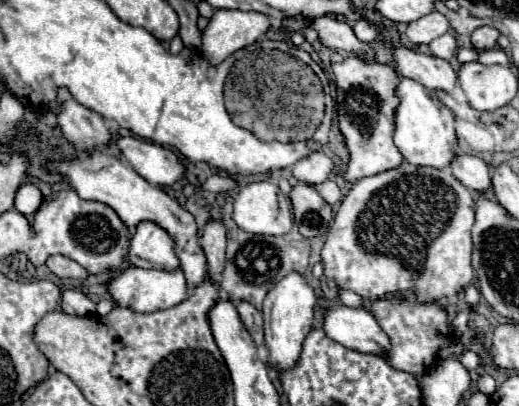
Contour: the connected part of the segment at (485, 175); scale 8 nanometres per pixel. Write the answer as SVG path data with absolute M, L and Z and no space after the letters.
M457 154L451 162L453 176L475 190L477 194L485 194L491 190L491 168L473 154Z

